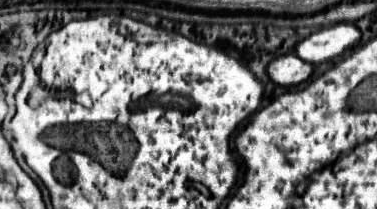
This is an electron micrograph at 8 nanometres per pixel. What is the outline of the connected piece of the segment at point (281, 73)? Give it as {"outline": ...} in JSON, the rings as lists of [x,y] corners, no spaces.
{"outline":[[[281,56],[269,64],[269,76],[273,82],[281,86],[297,86],[309,80],[313,74],[313,66],[309,62],[301,62],[297,56]]]}

